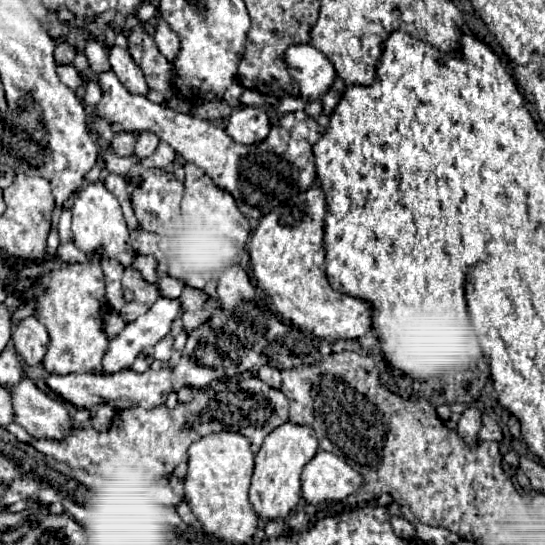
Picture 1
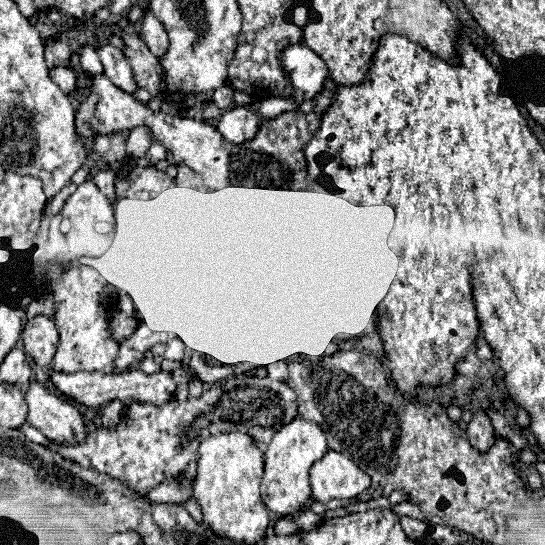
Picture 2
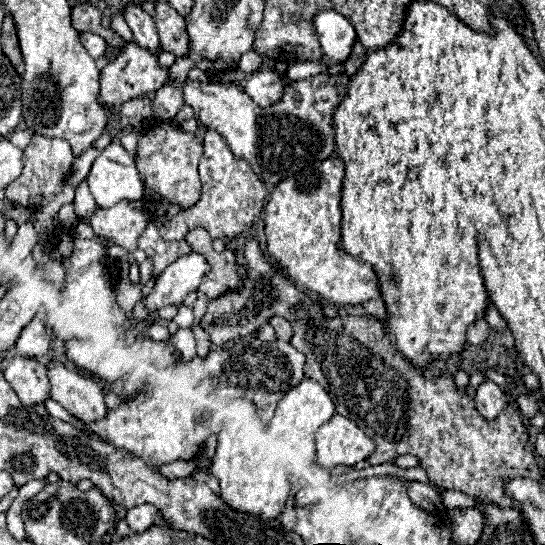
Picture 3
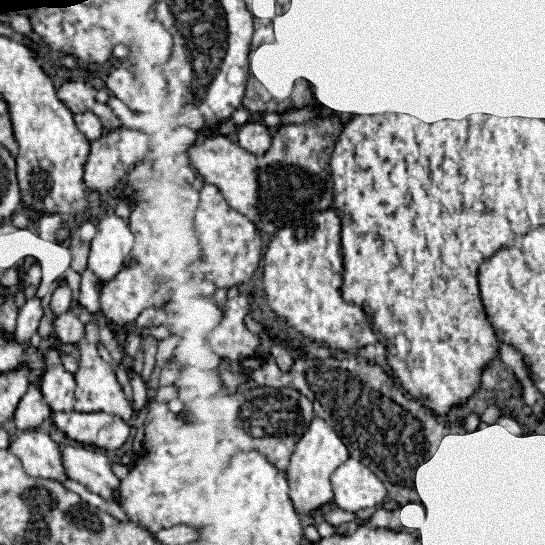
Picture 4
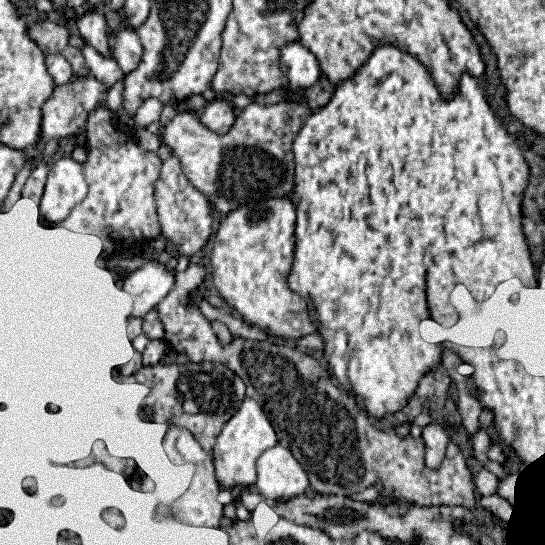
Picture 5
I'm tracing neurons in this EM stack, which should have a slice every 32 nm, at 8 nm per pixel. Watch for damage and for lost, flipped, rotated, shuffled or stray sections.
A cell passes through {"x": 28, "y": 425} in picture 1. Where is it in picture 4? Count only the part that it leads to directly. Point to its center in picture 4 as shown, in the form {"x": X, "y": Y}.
{"x": 87, "y": 465}

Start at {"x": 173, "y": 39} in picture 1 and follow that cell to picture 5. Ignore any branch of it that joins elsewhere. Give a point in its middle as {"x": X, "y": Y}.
{"x": 138, "y": 7}

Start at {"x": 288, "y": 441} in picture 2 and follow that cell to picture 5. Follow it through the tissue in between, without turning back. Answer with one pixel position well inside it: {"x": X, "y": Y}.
{"x": 249, "y": 434}

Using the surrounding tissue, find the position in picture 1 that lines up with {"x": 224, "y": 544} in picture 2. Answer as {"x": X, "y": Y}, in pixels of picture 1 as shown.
{"x": 215, "y": 544}

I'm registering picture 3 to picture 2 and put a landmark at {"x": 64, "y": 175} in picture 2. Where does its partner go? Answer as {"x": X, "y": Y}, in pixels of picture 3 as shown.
{"x": 90, "y": 139}

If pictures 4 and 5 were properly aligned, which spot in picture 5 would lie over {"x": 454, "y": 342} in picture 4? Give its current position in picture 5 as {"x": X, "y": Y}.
{"x": 395, "y": 341}

